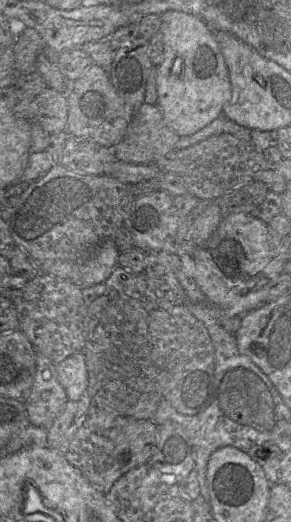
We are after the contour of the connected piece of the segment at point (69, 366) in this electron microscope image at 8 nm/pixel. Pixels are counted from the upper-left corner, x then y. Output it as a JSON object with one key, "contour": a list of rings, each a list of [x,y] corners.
{"contour":[[[75,353],[55,366],[59,382],[66,392],[68,401],[79,401],[84,398],[88,387],[84,354]]]}

